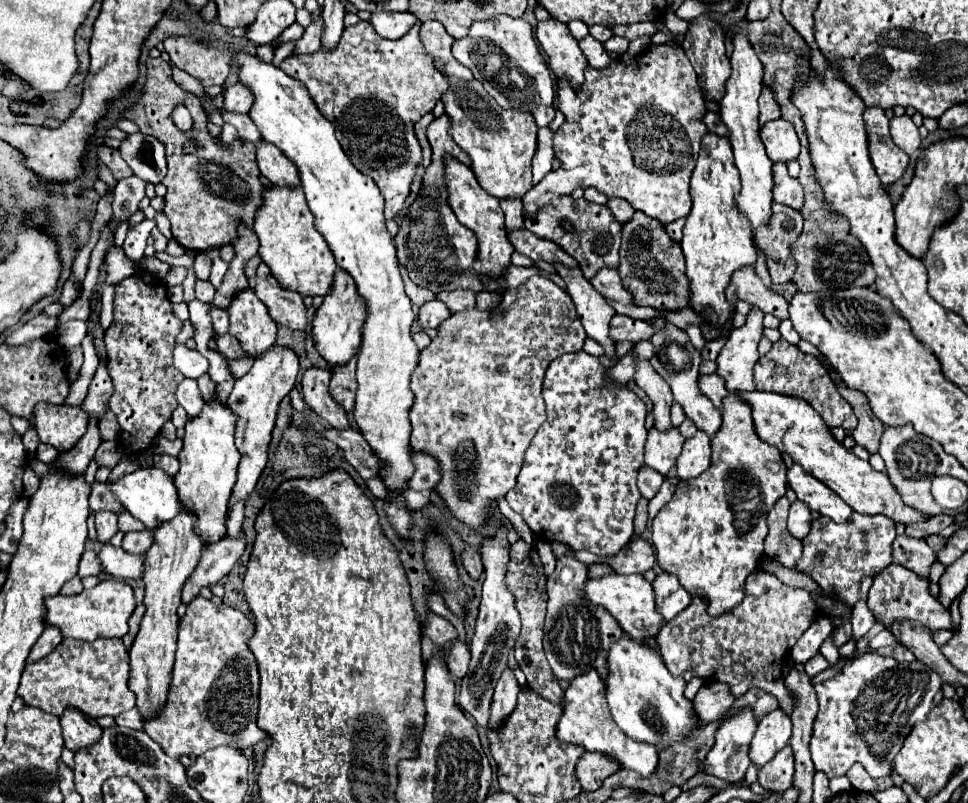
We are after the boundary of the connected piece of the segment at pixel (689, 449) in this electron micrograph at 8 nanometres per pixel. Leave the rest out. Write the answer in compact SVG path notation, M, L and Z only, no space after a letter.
M696 432L692 438L684 442L682 454L678 456L676 468L678 468L678 478L688 480L696 478L706 468L710 466L710 440L704 436L704 432Z

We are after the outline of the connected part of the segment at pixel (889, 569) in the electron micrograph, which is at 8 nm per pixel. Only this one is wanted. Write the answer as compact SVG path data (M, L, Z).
M890 564L874 576L874 584L868 594L868 608L874 614L876 622L880 622L884 628L892 628L894 622L914 620L914 622L920 622L928 632L950 630L952 618L950 618L948 608L942 606L938 602L938 598L934 598L930 594L928 588L930 588L928 578L922 578L916 572L912 572L900 564Z

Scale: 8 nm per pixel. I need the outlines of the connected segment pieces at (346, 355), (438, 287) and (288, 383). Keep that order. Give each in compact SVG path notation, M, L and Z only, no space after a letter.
M338 268L334 274L332 292L324 298L322 306L316 312L316 318L312 322L312 326L314 326L312 336L316 342L316 350L322 354L324 360L330 362L330 366L344 364L346 360L350 360L356 354L356 350L362 342L362 326L366 322L366 316L368 316L366 300L360 298L352 276L346 270Z
M442 114L428 126L428 140L432 146L432 164L424 174L424 184L418 200L408 208L406 218L400 220L400 232L396 236L398 248L398 262L408 268L408 274L414 284L424 286L428 290L442 292L442 290L470 290L474 294L484 290L482 276L474 270L474 262L478 258L478 238L472 230L462 226L454 212L446 202L446 186L442 178L442 156L452 154L460 162L470 166L468 154L452 140L450 136L452 120L448 114Z
M274 346L264 356L258 356L254 360L254 366L246 376L236 380L234 390L228 396L228 406L232 408L232 412L240 416L236 424L236 448L240 450L242 458L238 466L238 480L228 502L228 512L234 508L238 500L248 498L248 494L254 490L268 460L268 444L270 444L270 434L274 428L278 404L294 388L296 376L298 376L298 356L290 348Z

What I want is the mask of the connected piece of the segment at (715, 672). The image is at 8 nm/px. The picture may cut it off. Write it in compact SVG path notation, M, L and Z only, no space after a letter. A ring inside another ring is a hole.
M758 570L746 580L744 602L724 616L708 616L704 600L692 598L690 606L680 612L680 616L660 628L658 650L668 670L675 676L682 676L686 682L694 676L720 680L730 684L736 698L748 692L748 688L762 688L776 694L780 708L790 714L792 696L782 678L784 656L816 618L816 604L806 590L786 588L776 576Z

